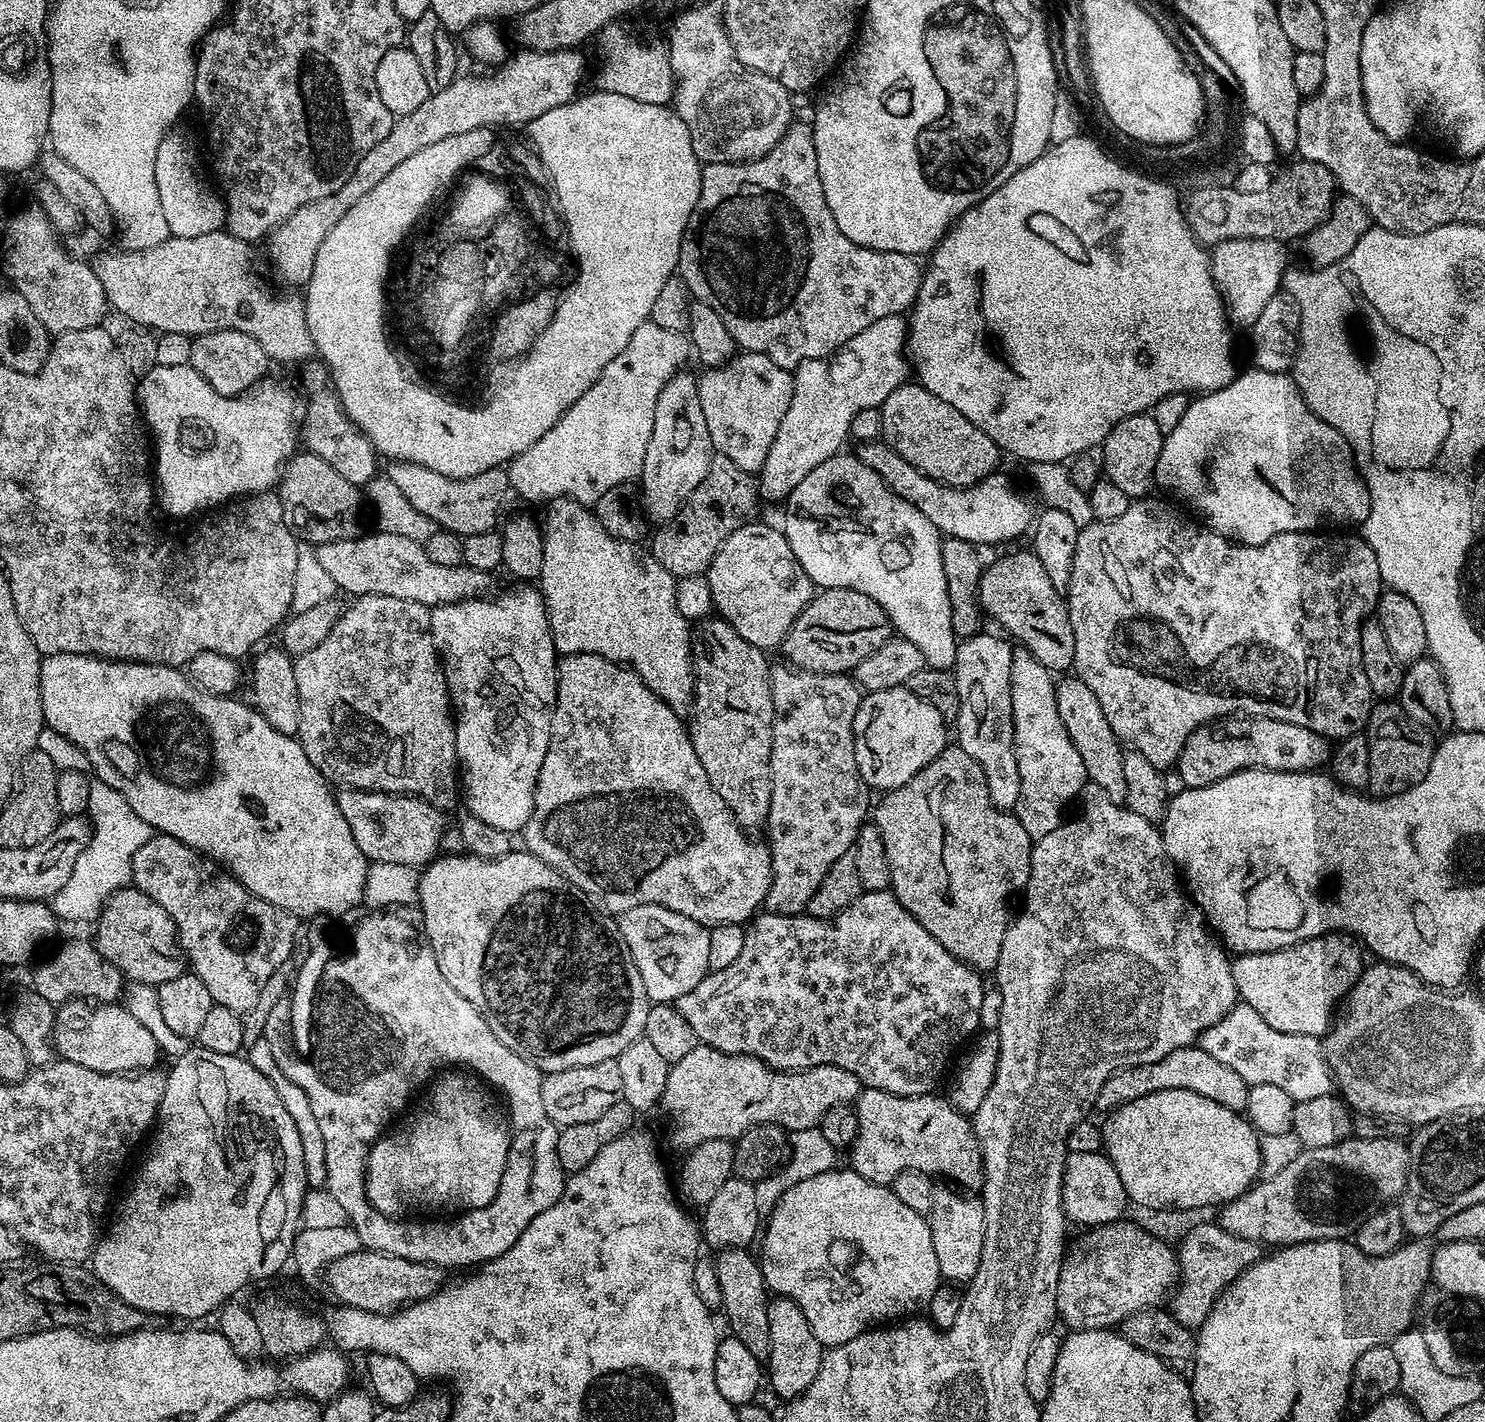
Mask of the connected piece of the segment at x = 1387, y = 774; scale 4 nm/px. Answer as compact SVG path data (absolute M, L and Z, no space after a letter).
M1399 702L1373 703L1366 735L1370 746L1370 782L1367 791L1373 797L1402 794L1426 778L1432 755L1436 753L1437 741L1433 733L1413 724Z

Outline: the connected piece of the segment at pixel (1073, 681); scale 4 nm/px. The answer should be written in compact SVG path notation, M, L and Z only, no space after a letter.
M1068 674L1056 685L1056 701L1058 718L1062 718L1062 726L1066 726L1066 734L1070 734L1070 742L1074 742L1082 758L1082 766L1086 766L1088 780L1102 786L1102 790L1106 790L1114 802L1124 804L1126 774L1122 770L1122 762L1125 749L1121 741L1117 740L1114 730L1110 730L1110 722L1106 722L1106 714L1102 714L1102 706L1094 690L1090 690L1090 686L1086 686L1086 682L1082 682L1079 676Z

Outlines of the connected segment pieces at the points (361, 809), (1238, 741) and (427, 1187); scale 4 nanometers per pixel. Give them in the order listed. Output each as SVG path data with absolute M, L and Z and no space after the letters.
M341 787L335 798L342 818L346 818L346 826L350 826L350 834L354 834L354 842L358 842L358 850L371 863L398 862L398 866L419 869L435 860L441 851L445 813L419 796Z
M1237 715L1203 724L1194 730L1194 734L1186 738L1186 746L1182 746L1182 754L1174 768L1180 771L1184 788L1201 788L1248 768L1267 768L1270 772L1315 772L1323 769L1329 760L1327 736L1294 726L1294 722Z
M448 1070L437 1075L423 1093L424 1101L417 1106L416 1113L401 1128L385 1131L372 1145L364 1175L371 1204L393 1218L401 1214L436 1214L432 1212L463 1214L489 1204L498 1194L510 1143L509 1121L501 1109L496 1109L491 1095L489 1085L467 1071Z

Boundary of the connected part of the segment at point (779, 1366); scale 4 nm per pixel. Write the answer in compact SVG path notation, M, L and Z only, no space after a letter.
M776 1296L768 1301L768 1317L770 1318L770 1354L766 1361L766 1380L781 1396L781 1401L795 1400L814 1382L814 1374L818 1374L820 1363L826 1351L825 1345L814 1338L814 1330L810 1330L810 1322L806 1322L806 1314L792 1300L785 1296Z

